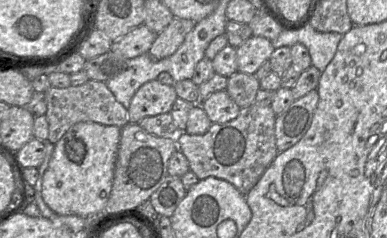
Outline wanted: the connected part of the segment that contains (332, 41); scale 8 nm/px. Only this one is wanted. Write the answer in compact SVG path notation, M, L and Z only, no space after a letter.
M311 25L298 31L284 31L281 30L279 36L272 41L274 48L280 48L283 46L291 47L296 43L301 43L309 50L311 56L311 62L314 67L323 72L328 64L332 61L338 45L343 35L337 32L319 32L315 30Z

